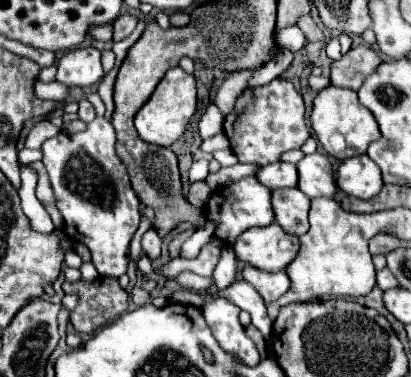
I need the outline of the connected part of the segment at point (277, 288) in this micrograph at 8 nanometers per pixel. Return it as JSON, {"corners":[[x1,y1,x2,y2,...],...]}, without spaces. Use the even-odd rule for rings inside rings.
{"corners":[[245,266,241,272,243,280,249,282,259,294,261,298,267,302,277,300,281,294,285,294,289,290,289,278,285,276,285,272,261,272,253,266]]}

